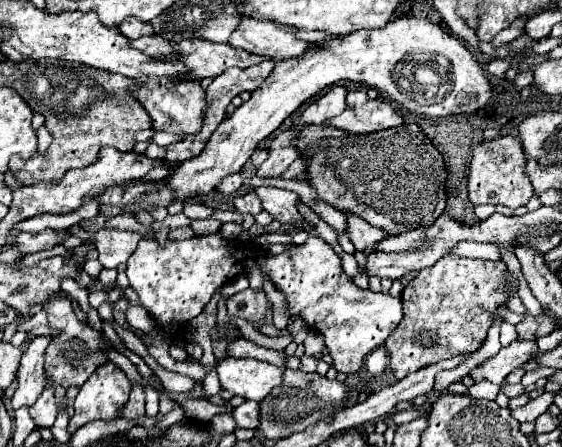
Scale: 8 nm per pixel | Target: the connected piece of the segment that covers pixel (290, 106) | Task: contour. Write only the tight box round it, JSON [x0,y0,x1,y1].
[94,17,492,217]

